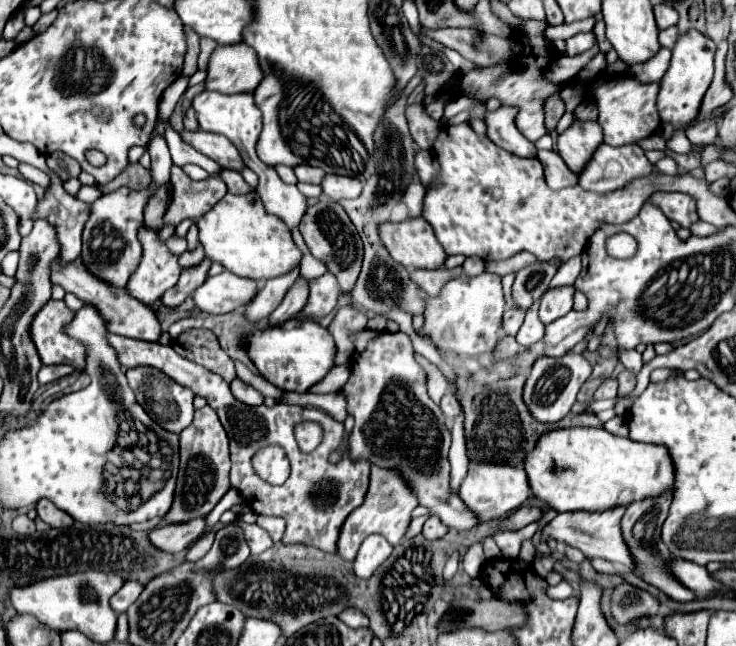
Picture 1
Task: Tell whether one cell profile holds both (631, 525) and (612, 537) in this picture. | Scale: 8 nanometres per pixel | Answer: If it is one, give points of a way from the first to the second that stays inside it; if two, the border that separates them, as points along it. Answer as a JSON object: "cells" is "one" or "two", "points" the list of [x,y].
{"cells":"two","points":[[625,506],[625,513],[621,520],[621,530],[628,547],[631,549],[632,555],[635,557],[635,562],[638,563],[637,572]]}

